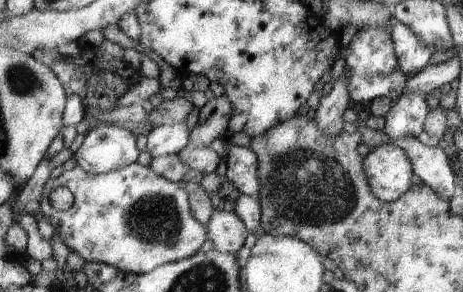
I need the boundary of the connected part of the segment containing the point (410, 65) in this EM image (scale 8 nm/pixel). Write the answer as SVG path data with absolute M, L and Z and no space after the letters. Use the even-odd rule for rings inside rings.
M395 21L392 29L395 53L399 57L400 68L406 75L414 76L431 64L436 53L436 45L420 41L416 31L406 23Z

